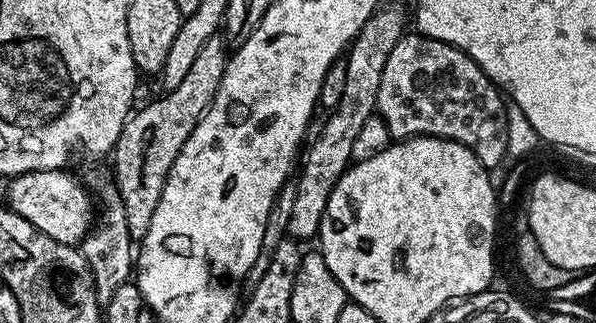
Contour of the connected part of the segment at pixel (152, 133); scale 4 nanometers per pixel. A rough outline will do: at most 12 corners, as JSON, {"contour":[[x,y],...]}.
{"contour":[[224,36],[140,106],[111,154],[140,243],[183,143],[219,91]]}

